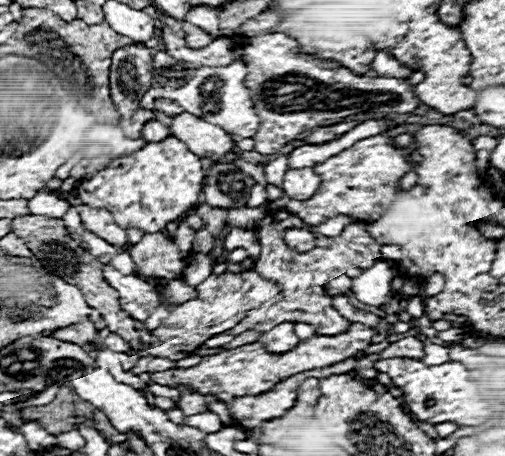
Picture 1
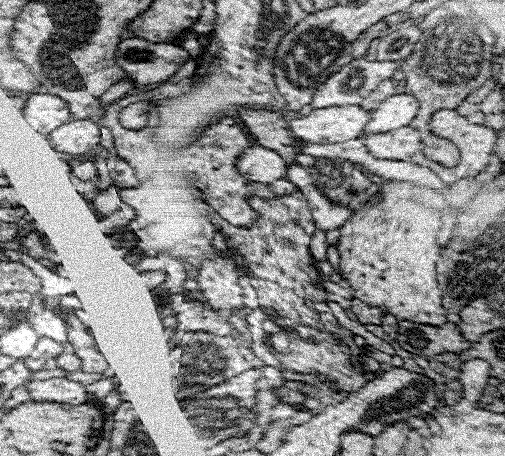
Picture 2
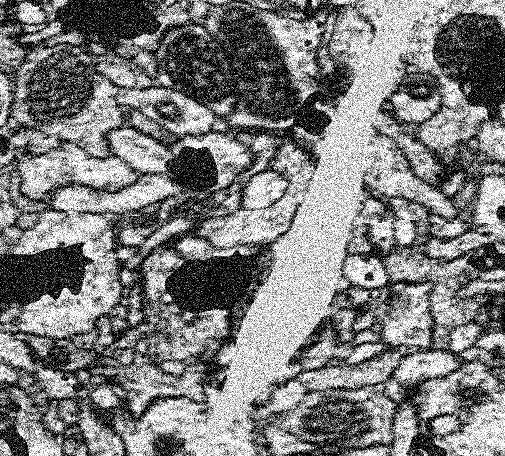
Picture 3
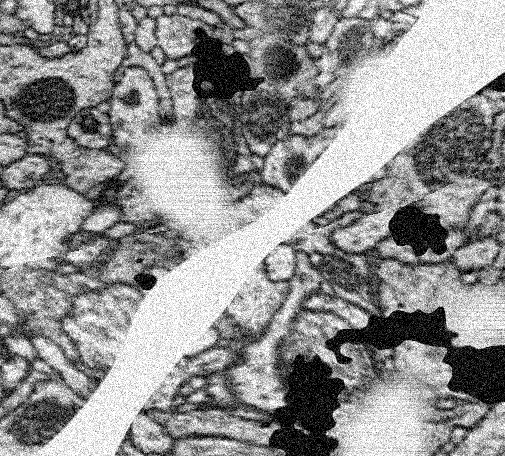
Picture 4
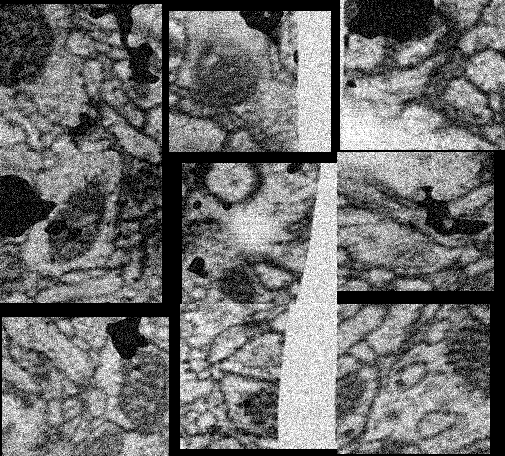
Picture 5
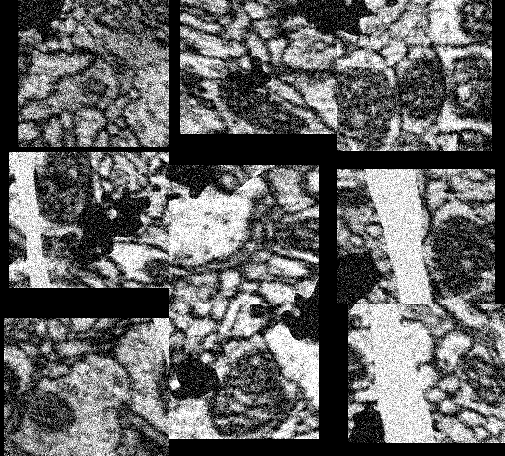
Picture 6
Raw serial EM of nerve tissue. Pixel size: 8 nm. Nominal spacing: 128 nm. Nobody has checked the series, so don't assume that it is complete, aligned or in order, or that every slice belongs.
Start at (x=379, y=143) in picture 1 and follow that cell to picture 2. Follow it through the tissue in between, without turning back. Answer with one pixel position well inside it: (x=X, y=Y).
(x=207, y=172)

